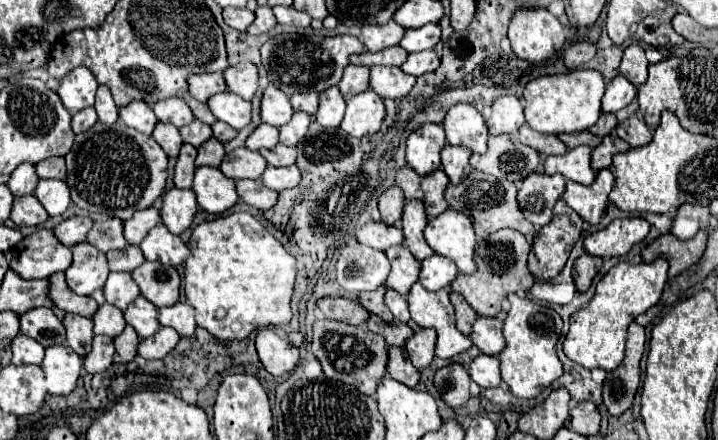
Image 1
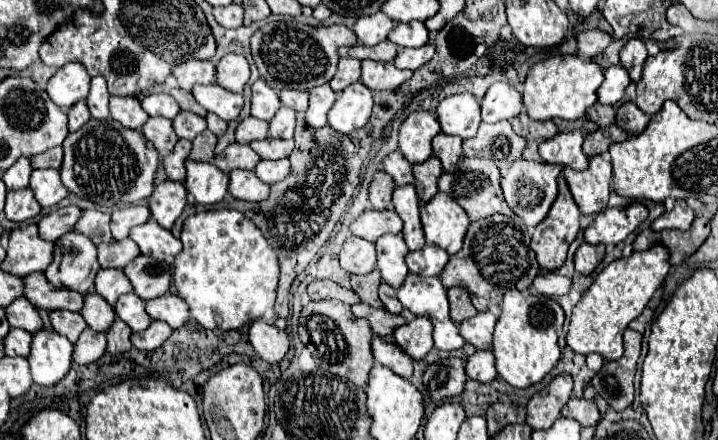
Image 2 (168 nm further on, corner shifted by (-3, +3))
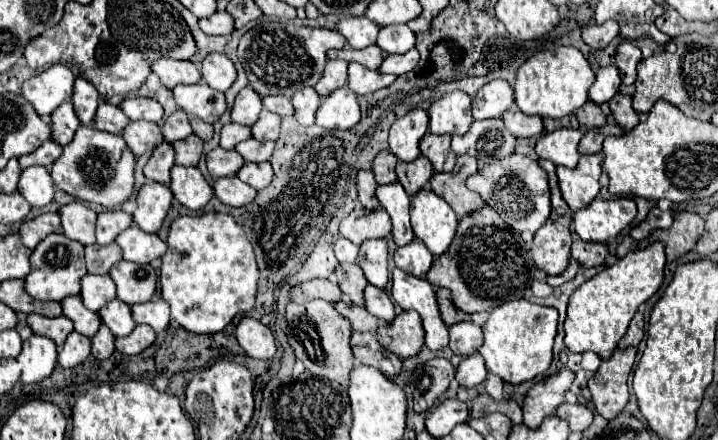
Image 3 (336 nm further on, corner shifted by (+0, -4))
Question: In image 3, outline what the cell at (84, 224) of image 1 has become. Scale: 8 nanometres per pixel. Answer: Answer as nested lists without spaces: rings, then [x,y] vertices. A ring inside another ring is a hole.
[[[39,214],[21,224],[19,236],[21,244],[27,248],[35,248],[47,234],[59,232],[59,214]]]

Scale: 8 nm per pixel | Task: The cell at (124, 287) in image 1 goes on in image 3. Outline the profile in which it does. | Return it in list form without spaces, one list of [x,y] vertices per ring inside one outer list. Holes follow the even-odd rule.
[[[85,274],[81,280],[81,300],[91,312],[99,312],[109,300],[115,298],[115,284],[109,276]]]

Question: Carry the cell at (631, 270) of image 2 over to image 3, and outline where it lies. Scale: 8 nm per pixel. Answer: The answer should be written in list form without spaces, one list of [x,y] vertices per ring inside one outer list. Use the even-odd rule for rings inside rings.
[[[653,242],[643,250],[629,252],[625,258],[619,258],[613,266],[603,268],[591,280],[583,282],[569,298],[567,318],[565,318],[565,346],[571,352],[595,352],[603,360],[611,358],[617,342],[627,332],[631,318],[637,308],[649,300],[663,282],[665,252],[663,242]]]

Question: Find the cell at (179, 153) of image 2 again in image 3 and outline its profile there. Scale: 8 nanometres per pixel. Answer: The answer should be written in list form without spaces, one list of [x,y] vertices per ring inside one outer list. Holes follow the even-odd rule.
[[[161,142],[153,150],[153,154],[147,160],[147,164],[143,166],[143,174],[145,174],[147,180],[153,180],[153,182],[169,186],[169,182],[171,182],[169,170],[171,170],[173,164],[175,164],[175,152],[171,150],[171,144],[169,142]]]

